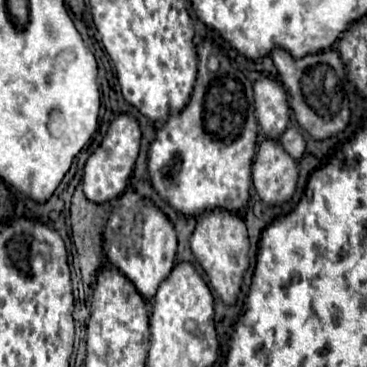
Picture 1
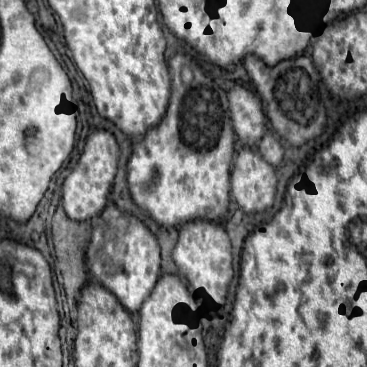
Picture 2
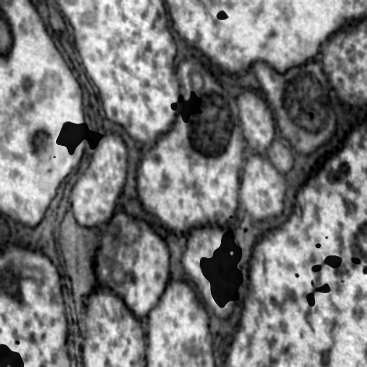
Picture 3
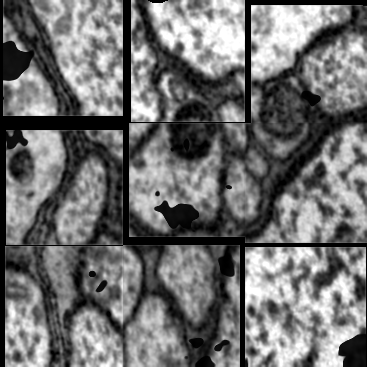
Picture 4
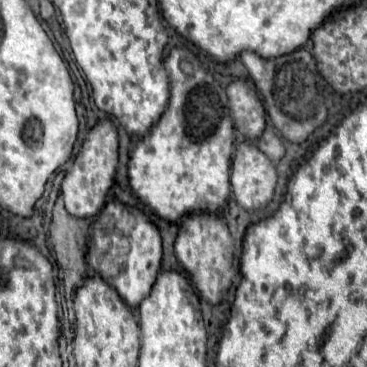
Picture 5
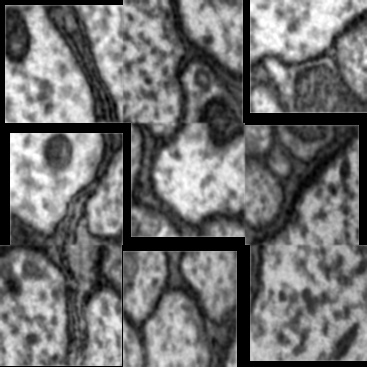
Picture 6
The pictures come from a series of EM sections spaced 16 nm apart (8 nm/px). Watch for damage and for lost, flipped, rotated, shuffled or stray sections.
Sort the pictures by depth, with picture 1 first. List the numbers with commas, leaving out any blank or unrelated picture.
1, 2, 3, 4, 5, 6

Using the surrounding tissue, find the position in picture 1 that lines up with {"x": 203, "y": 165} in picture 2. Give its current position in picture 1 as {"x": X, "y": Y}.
{"x": 225, "y": 153}

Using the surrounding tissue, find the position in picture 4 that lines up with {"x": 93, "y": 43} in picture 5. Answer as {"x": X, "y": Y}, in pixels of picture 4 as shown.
{"x": 78, "y": 59}

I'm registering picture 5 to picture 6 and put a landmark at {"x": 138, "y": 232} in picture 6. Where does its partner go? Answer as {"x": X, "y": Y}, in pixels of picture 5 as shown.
{"x": 116, "y": 227}

